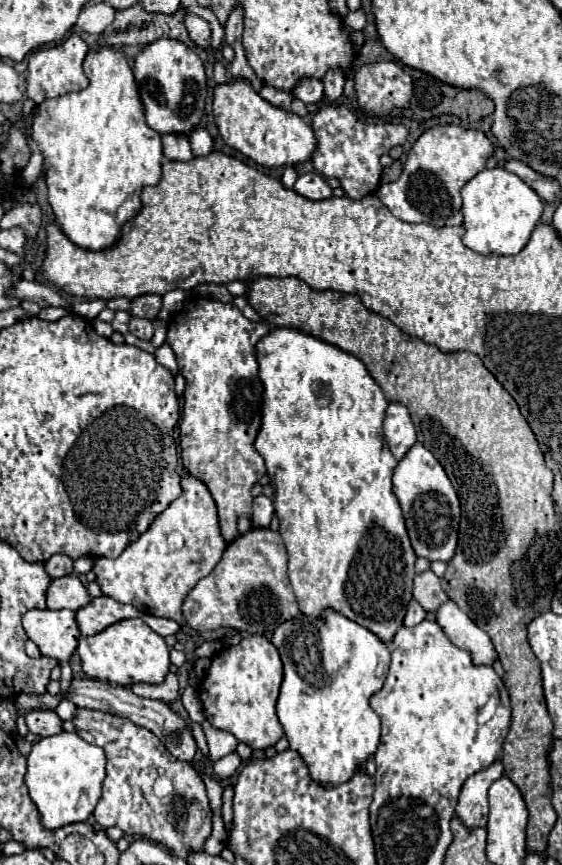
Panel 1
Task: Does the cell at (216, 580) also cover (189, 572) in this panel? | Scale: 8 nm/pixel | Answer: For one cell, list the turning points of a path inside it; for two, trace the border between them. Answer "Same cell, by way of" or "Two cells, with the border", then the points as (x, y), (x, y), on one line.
Two cells, with the border (199, 633), (186, 626), (185, 618), (182, 614), (182, 604), (189, 591), (203, 577), (206, 577), (215, 569), (228, 544)

